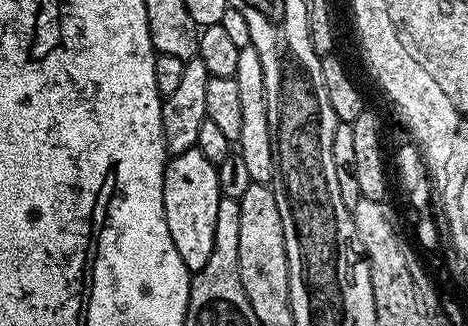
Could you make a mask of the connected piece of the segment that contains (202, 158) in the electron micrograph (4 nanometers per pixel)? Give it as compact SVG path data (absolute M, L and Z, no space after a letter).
M194 147L168 158L163 179L167 231L171 231L175 251L179 251L179 259L183 259L190 274L199 272L206 265L211 247L215 247L215 218L221 199L217 167L207 159L207 155Z

